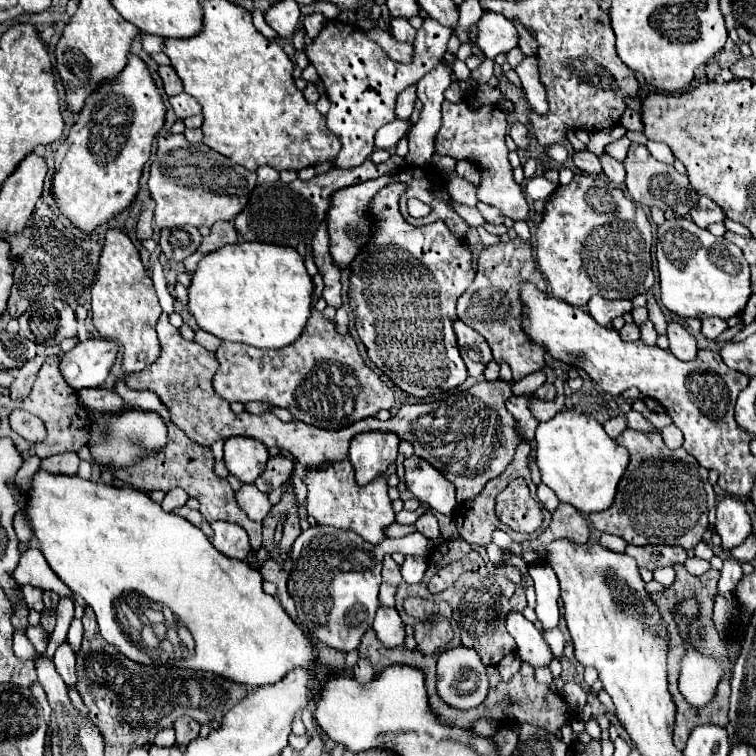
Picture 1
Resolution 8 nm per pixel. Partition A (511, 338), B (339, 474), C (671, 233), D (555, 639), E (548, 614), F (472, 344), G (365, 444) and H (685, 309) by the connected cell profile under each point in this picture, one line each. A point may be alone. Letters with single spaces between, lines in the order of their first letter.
A
B
C H
D
E
F
G

